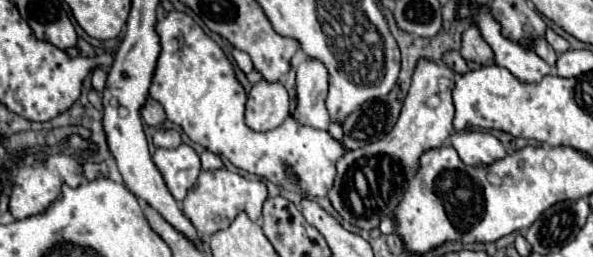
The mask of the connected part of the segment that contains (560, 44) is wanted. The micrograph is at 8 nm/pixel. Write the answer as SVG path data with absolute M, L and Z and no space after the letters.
M551 28L547 30L547 36L545 36L545 40L561 54L561 52L565 52L565 50L569 50L569 42L565 40L565 38L561 38L559 34L555 34Z

